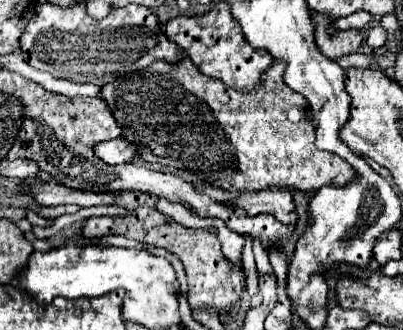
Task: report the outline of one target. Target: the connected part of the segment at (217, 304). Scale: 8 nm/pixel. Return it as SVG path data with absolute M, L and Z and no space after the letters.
M149 206L137 208L131 216L125 216L125 218L93 216L89 220L85 220L85 224L79 230L79 236L87 242L95 242L95 240L111 236L111 234L127 236L127 238L145 242L149 246L157 246L157 248L165 248L165 250L173 252L183 262L183 268L187 272L187 282L189 282L187 296L189 296L191 310L209 306L209 308L217 310L217 314L229 314L235 308L235 304L239 302L239 296L245 288L245 274L239 266L231 264L223 256L221 242L219 242L215 230L185 228L185 226L177 224L173 218L161 214L159 210L153 210Z

